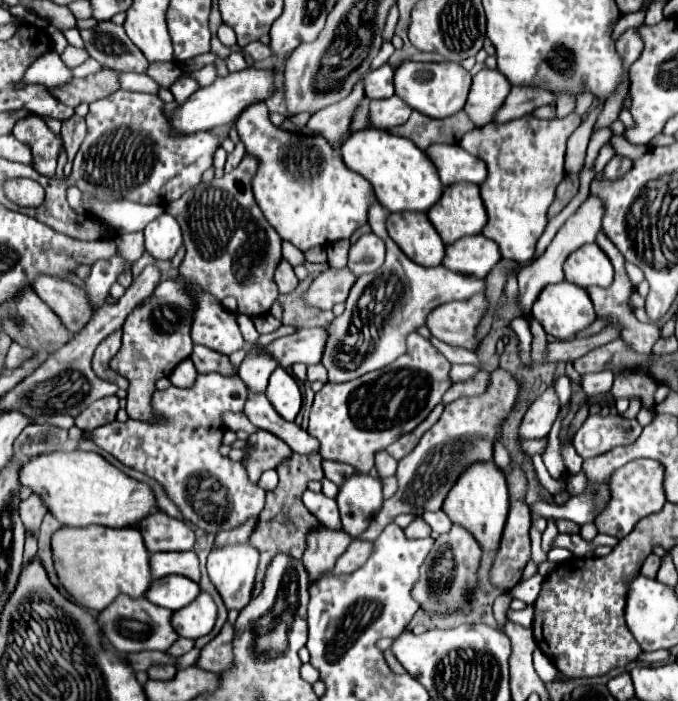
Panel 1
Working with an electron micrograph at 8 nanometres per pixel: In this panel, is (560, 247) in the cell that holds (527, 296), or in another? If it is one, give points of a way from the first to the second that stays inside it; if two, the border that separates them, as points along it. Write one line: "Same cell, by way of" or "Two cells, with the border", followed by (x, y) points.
Same cell, by way of (544, 272)

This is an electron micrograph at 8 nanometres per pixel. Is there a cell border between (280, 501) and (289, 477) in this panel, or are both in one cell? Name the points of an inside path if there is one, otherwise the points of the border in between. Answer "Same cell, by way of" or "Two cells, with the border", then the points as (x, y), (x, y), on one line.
Same cell, by way of (287, 489)

